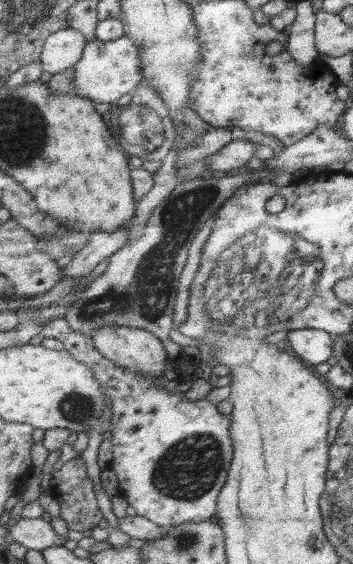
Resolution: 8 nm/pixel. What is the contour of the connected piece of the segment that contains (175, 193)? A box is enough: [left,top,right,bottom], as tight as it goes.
[65,170,253,362]

